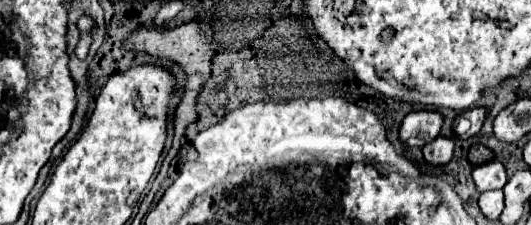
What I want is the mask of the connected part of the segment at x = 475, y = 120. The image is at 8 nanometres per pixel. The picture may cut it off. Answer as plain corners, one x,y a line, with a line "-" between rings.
480,106
480,108
470,108
470,110
464,110
462,116
470,120
468,132
462,134
462,138
468,140
470,136
474,136
474,134
480,132
480,128
482,128
482,124
484,124
484,118
486,118
486,108
482,108
482,106

